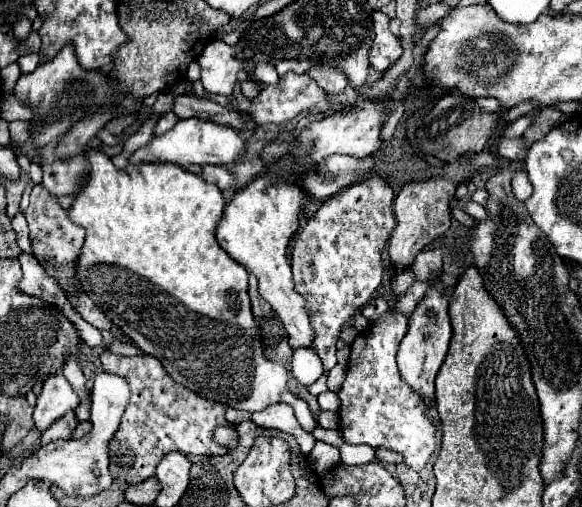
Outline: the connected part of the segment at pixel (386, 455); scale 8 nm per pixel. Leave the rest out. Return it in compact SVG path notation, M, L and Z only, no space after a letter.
M378 447L376 453L378 453L378 459L384 461L384 463L394 463L394 465L398 465L398 463L404 461L404 457L402 457L400 453L390 451L390 449L384 449L384 447Z

